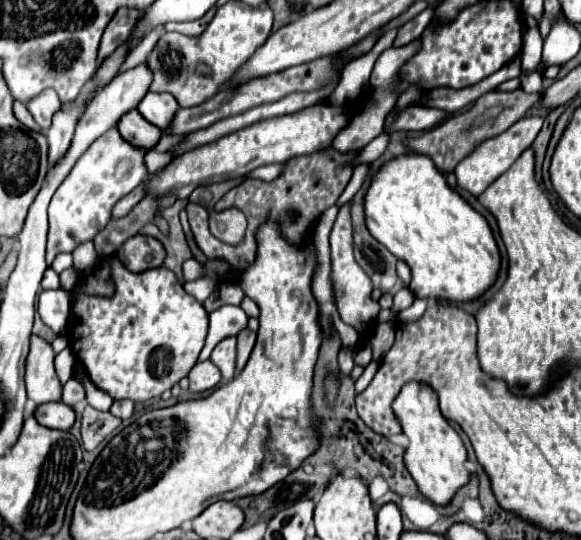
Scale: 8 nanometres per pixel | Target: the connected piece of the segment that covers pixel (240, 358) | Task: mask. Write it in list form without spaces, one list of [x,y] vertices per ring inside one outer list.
[[[243,328],[237,334],[237,366],[245,366],[251,350],[255,344],[255,332],[249,328]]]

